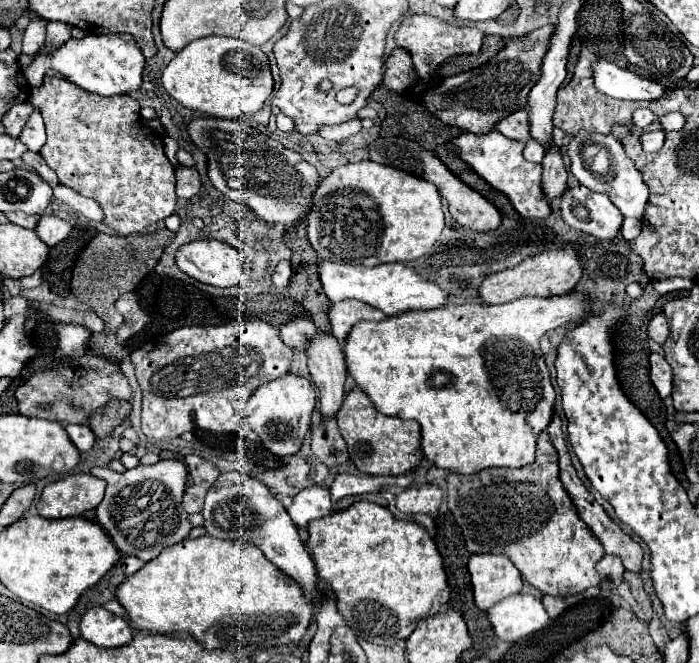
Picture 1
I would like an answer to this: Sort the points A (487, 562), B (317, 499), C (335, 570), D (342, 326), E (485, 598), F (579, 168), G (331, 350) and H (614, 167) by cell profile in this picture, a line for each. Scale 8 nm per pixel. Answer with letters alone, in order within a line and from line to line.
A E
B
C
D
F H
G

